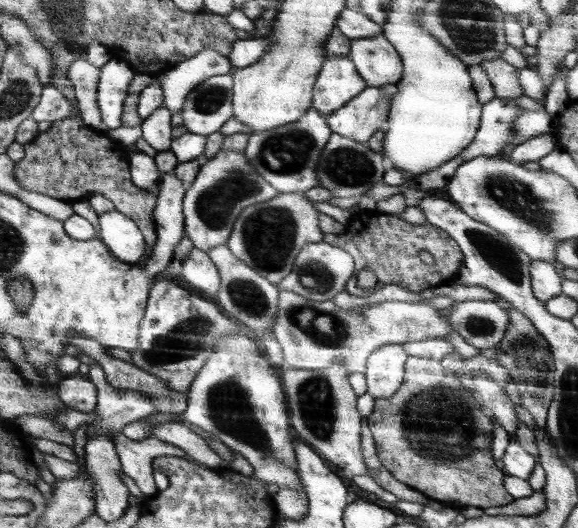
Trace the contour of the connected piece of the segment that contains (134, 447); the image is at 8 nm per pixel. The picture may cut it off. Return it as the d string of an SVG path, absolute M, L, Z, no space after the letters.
M118 432L112 436L112 439L116 444L122 472L130 476L147 497L152 497L159 492L153 476L157 457L176 456L195 462L182 448L167 444L158 438L131 440L123 436L122 432Z

